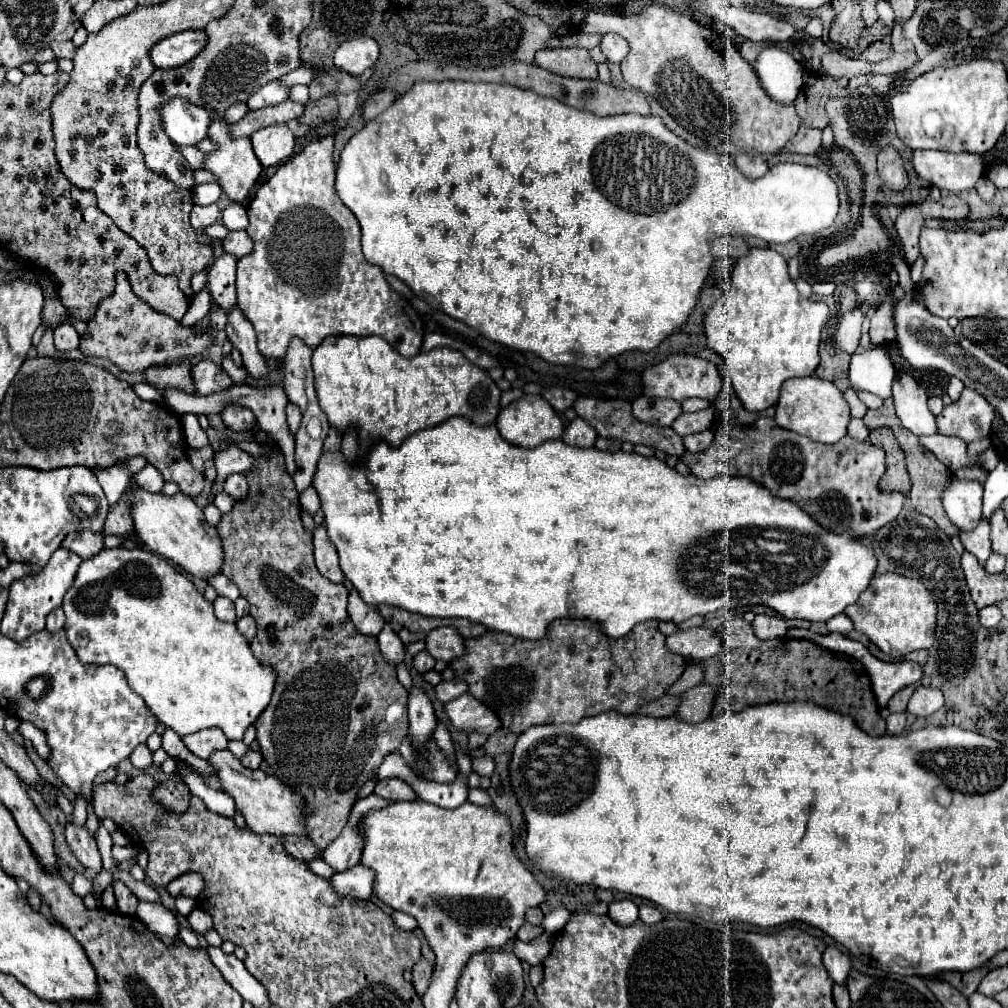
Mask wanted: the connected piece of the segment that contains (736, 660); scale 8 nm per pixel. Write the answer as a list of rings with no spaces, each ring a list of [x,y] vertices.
[[[732,617],[722,625],[722,639],[726,653],[704,661],[704,683],[720,687],[712,715],[724,711],[738,713],[750,705],[772,701],[812,701],[820,707],[854,717],[856,725],[866,733],[886,733],[886,723],[874,703],[868,675],[856,659],[826,651],[810,641],[794,641],[788,637],[762,641],[754,635],[752,625],[742,617]]]

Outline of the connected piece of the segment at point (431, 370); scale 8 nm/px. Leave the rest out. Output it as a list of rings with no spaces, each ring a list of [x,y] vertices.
[[[330,335],[314,349],[312,369],[322,411],[330,425],[340,431],[350,425],[360,429],[360,453],[368,447],[364,435],[378,435],[390,445],[402,445],[408,435],[436,427],[454,415],[468,417],[478,425],[490,425],[500,411],[502,391],[498,385],[484,369],[472,365],[460,351],[448,347],[436,347],[406,359],[376,335]]]

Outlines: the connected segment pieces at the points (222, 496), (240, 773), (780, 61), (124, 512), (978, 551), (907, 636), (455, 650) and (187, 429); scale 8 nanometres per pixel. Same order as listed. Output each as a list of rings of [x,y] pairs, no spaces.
[[[224,492],[217,494],[213,500],[213,504],[216,505],[222,513],[228,513],[228,511],[230,511],[230,507],[232,507],[234,503],[236,503],[236,501]]]
[[[228,749],[212,751],[208,763],[214,767],[214,775],[222,785],[222,791],[236,801],[236,811],[244,815],[246,827],[254,833],[270,835],[304,835],[304,799],[290,791],[274,775],[266,775],[260,769],[248,769]]]
[[[778,47],[764,49],[758,55],[754,71],[766,93],[770,93],[778,103],[792,103],[804,86],[802,65]]]
[[[122,497],[116,505],[110,507],[110,515],[104,525],[106,535],[116,535],[116,537],[130,537],[134,533],[134,523],[128,513],[128,501]]]
[[[982,519],[982,523],[974,531],[960,533],[960,539],[962,539],[964,549],[970,551],[978,559],[978,563],[984,567],[988,557],[992,555],[992,551],[990,551],[990,523]]]
[[[882,573],[870,579],[858,601],[846,609],[854,629],[864,633],[882,653],[900,659],[916,649],[930,649],[936,633],[938,605],[934,593],[920,579],[910,579],[898,573]]]
[[[438,627],[426,635],[426,651],[434,659],[442,659],[448,663],[450,659],[456,659],[456,655],[462,655],[462,641],[464,639],[456,629]]]
[[[184,415],[182,427],[184,427],[184,435],[186,435],[186,441],[188,441],[190,449],[202,449],[202,447],[210,445],[210,441],[206,437],[206,431],[200,427],[196,415]]]

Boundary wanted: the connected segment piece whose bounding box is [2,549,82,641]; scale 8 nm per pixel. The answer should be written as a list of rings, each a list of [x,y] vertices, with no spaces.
[[[58,549],[58,551],[54,551],[50,561],[38,575],[22,577],[22,579],[14,581],[10,585],[8,603],[6,603],[4,617],[2,617],[2,635],[10,637],[14,641],[22,641],[22,639],[30,637],[32,633],[42,631],[46,625],[48,613],[62,605],[62,597],[68,591],[70,583],[74,581],[74,575],[76,575],[80,563],[82,563],[80,555],[74,555],[66,549]]]

